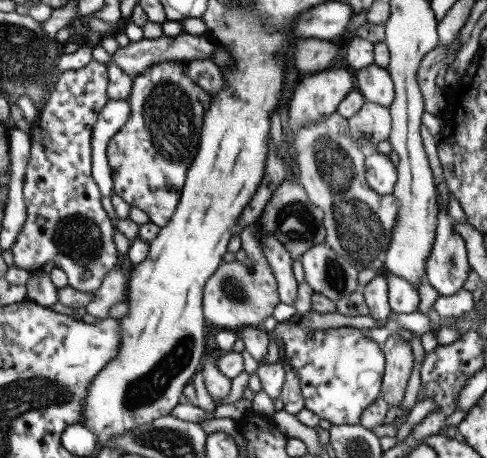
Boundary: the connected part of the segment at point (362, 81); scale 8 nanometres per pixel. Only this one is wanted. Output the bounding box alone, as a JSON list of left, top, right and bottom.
[356,63,394,107]

